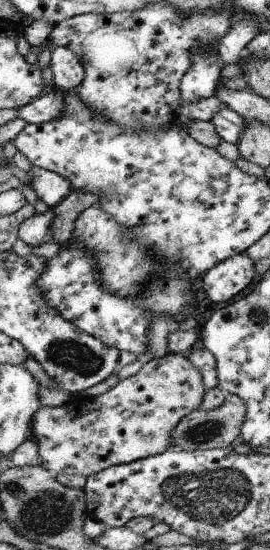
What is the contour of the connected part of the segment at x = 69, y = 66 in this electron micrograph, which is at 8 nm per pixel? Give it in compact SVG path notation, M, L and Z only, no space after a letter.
M53 47L50 52L51 86L62 93L73 92L83 79L83 68L78 57L66 47Z

